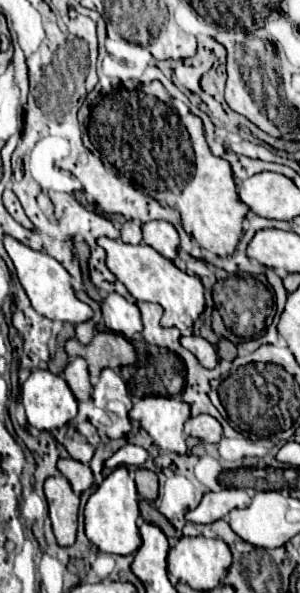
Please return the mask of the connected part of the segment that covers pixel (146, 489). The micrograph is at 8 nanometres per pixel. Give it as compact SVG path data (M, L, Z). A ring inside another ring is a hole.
M138 469L136 471L136 487L138 487L138 495L146 501L154 501L158 497L158 477L154 471L148 469Z

